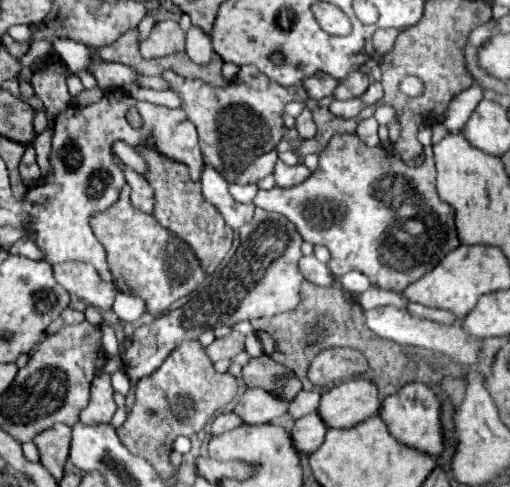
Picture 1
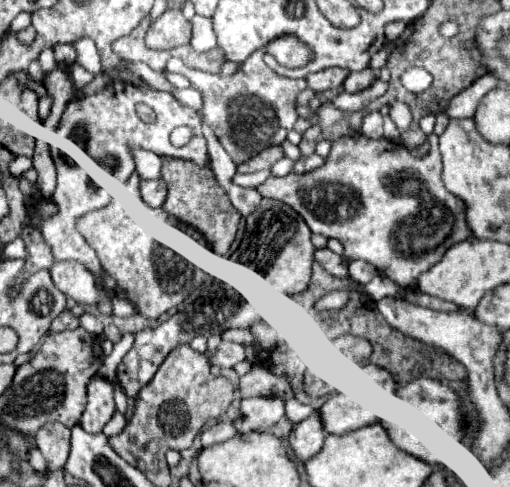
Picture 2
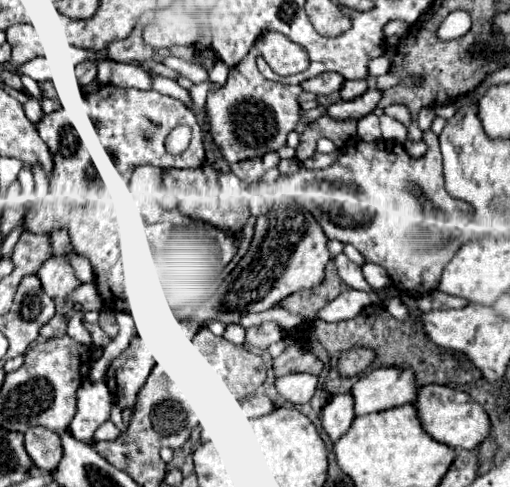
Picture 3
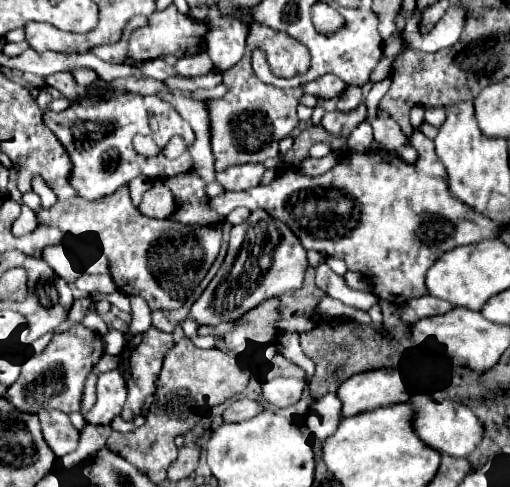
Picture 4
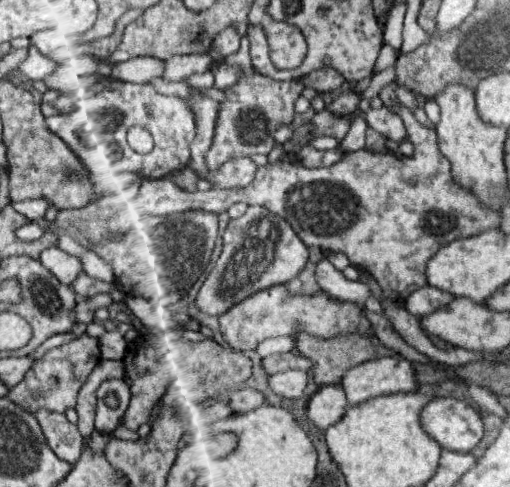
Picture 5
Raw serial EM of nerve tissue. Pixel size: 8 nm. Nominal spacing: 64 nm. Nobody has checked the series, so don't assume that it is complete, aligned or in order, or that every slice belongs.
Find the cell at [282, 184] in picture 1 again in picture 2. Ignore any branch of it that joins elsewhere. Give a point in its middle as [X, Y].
[305, 164]

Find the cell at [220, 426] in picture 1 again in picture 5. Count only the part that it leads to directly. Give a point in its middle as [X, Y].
[247, 399]

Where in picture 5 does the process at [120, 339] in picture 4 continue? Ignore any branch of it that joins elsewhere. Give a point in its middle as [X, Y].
[114, 347]

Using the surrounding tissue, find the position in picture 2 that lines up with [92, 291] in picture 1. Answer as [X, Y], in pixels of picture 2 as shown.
[88, 297]

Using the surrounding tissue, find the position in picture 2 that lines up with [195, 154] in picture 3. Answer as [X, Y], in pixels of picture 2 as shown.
[197, 150]

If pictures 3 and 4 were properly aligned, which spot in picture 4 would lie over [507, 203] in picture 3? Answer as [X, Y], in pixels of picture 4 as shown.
[505, 207]

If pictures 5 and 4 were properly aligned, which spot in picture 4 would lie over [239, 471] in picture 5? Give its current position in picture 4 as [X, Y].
[241, 477]

